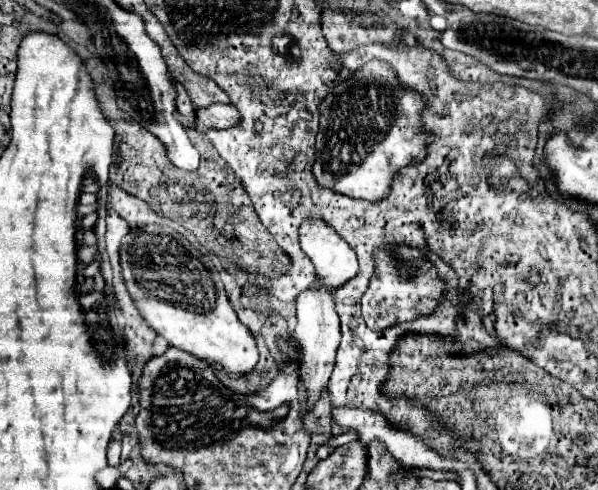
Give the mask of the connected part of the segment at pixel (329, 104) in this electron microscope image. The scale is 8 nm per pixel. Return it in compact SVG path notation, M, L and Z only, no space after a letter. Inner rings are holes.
M374 59L360 67L352 77L340 81L328 97L320 103L320 129L316 135L316 157L312 173L318 185L332 189L336 193L348 195L352 199L364 199L378 203L390 195L392 177L400 173L402 167L422 163L426 157L426 147L430 145L430 135L422 127L422 111L426 109L426 99L418 91L410 91L398 81L398 75L390 65Z

